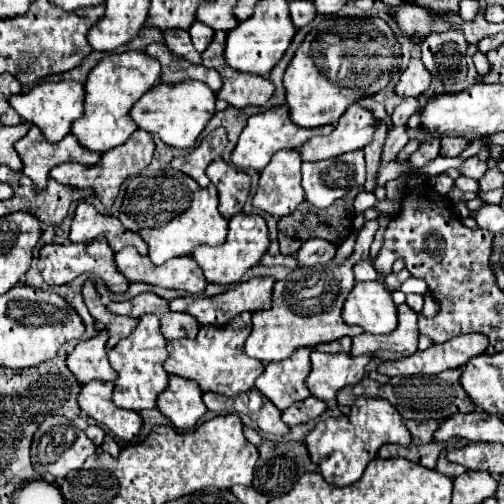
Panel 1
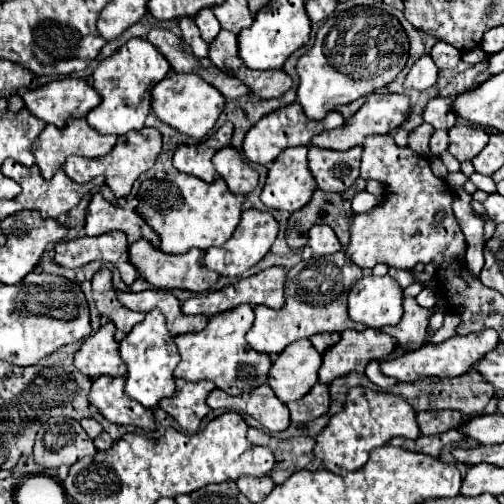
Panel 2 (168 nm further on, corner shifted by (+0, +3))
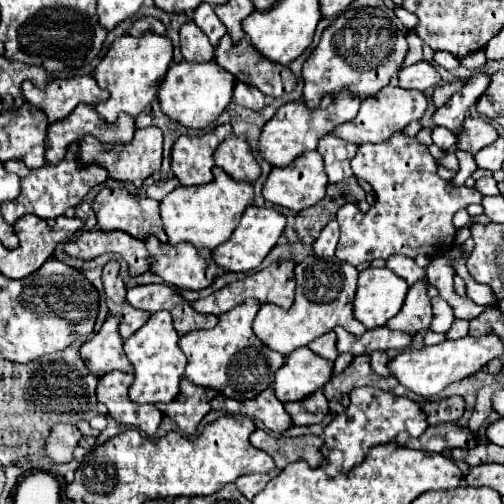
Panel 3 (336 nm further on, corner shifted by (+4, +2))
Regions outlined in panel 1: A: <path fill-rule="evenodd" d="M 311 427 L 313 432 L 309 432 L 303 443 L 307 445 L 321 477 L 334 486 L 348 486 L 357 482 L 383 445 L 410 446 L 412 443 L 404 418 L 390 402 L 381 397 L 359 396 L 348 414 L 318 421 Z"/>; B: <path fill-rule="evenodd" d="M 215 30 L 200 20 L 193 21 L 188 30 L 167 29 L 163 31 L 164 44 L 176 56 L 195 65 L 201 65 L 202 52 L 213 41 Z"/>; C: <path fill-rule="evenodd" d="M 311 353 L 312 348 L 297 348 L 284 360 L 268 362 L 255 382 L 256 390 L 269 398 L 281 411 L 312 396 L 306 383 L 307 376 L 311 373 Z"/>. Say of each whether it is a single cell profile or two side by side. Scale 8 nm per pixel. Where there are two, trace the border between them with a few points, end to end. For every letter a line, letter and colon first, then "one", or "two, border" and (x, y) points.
A: one
B: two, border (188, 30), (190, 40), (201, 53)
C: one

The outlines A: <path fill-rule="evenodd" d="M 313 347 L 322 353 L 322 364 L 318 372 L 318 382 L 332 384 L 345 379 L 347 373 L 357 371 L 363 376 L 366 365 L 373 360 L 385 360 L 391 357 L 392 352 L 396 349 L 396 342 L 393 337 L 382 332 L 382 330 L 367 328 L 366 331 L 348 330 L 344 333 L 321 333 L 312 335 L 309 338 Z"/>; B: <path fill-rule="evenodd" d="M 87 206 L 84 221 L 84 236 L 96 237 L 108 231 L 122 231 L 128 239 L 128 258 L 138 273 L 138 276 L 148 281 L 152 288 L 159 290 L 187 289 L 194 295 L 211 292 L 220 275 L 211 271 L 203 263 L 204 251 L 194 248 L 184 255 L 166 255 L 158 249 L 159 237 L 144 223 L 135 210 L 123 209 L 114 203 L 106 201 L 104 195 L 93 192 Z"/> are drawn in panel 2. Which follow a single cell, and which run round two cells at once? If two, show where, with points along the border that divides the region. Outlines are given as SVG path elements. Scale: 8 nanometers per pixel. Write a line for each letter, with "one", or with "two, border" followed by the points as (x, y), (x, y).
A: two, border (340, 334), (340, 339), (322, 354)
B: two, border (130, 244), (140, 238), (144, 238), (157, 247)

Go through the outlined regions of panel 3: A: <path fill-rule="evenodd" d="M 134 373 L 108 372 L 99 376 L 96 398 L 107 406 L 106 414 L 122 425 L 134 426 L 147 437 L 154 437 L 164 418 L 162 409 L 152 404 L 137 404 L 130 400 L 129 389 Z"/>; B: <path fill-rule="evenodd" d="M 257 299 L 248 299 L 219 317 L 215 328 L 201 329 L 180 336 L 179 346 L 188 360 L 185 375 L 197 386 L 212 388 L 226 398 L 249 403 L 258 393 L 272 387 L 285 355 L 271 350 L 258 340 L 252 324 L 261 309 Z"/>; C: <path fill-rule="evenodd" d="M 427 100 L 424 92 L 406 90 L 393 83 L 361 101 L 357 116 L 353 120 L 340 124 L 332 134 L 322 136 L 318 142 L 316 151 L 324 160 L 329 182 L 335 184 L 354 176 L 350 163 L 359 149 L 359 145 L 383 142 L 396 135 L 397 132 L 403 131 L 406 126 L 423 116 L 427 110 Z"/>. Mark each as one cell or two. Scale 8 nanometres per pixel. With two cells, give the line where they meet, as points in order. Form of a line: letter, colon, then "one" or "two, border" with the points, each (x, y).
A: one
B: one
C: two, border (332, 134), (346, 141), (353, 141), (358, 145)

